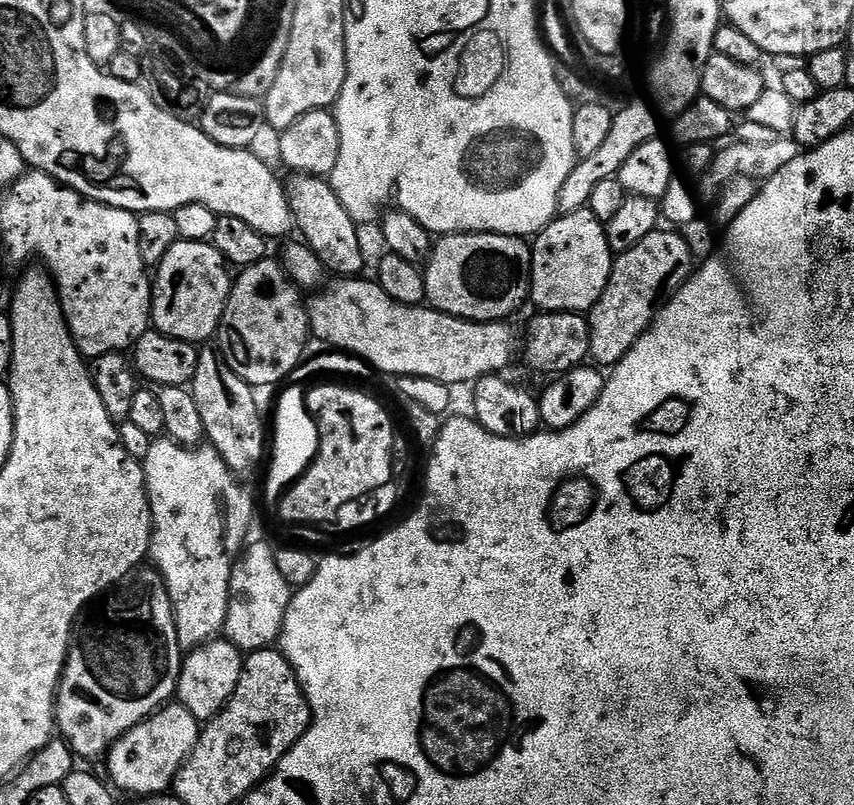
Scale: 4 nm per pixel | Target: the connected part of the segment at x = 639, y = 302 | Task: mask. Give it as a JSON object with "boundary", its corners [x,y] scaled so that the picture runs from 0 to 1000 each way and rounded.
{"boundary":[[[769,286],[756,291],[756,296],[752,296],[752,301],[747,301],[737,313],[727,313],[720,319],[704,365],[686,393],[687,436],[693,447],[699,447],[694,447],[699,453],[719,453],[740,432],[762,401],[766,384],[774,371],[773,361],[786,343],[792,350],[806,345],[813,328],[810,313],[800,292],[789,286],[782,287],[787,288]]]}

